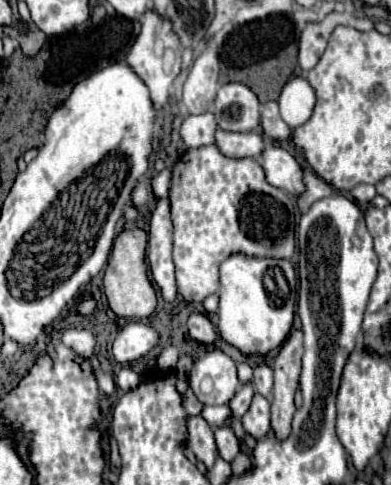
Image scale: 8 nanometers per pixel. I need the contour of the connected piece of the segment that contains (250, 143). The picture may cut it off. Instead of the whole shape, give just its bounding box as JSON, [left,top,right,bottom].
[216,130,266,160]

